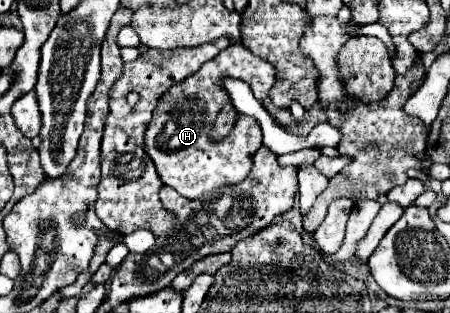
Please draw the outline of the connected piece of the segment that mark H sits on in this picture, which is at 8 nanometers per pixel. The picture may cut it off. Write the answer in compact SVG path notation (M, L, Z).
M242 44L230 46L202 64L198 72L170 86L170 90L166 90L166 94L162 94L158 100L158 108L154 110L146 130L144 146L154 160L162 182L190 200L242 182L252 168L254 152L262 146L260 124L256 118L246 114L238 114L230 136L220 140L210 138L210 128L214 126L218 112L230 102L230 96L222 86L224 78L242 78L242 82L246 82L256 94L256 100L264 102L276 82L276 68L268 60L250 54L250 50L246 50Z

